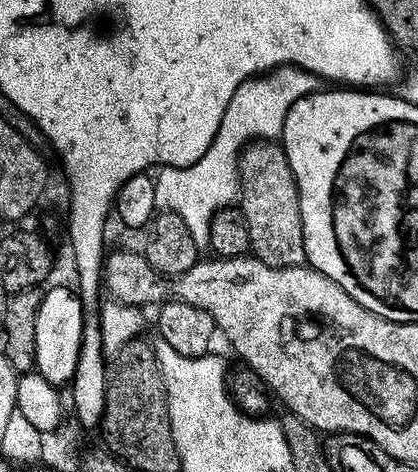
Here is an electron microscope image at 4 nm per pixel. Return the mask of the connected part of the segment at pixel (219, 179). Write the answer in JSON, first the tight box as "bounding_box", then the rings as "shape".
{"bounding_box":[154,64,323,248],"shape":[[[293,64],[283,66],[285,67],[275,71],[267,80],[263,76],[249,77],[236,88],[221,119],[216,138],[199,162],[187,168],[165,166],[158,171],[159,178],[156,177],[154,181],[154,205],[180,217],[199,248],[210,245],[209,235],[215,212],[221,206],[238,199],[239,155],[244,146],[254,140],[269,142],[278,139],[290,106],[309,93],[322,91],[323,82],[320,77]]]}

